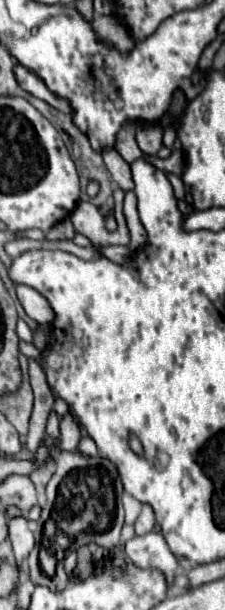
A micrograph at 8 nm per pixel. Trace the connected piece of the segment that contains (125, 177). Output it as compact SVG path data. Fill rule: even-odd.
M104 149L102 151L102 157L104 157L104 163L114 179L114 183L122 189L122 191L130 191L134 187L134 181L132 181L132 171L130 171L130 163L126 163L120 153L116 149Z

